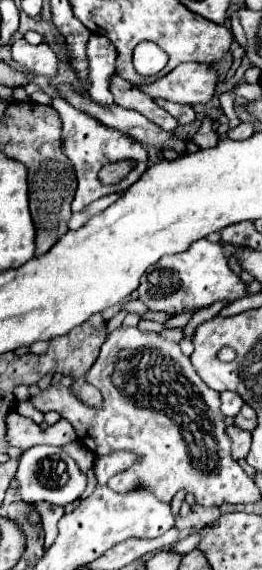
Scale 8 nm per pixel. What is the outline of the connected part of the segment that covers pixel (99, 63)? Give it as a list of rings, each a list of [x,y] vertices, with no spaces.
[[[91,35],[87,43],[87,63],[89,63],[89,97],[103,105],[115,105],[113,95],[109,91],[109,79],[117,73],[117,49],[105,35]]]

